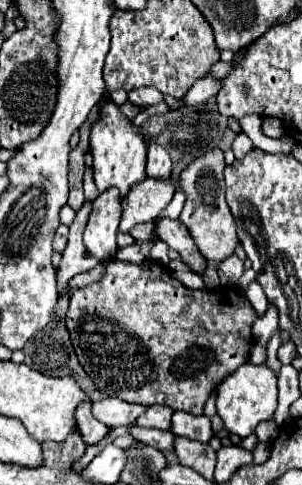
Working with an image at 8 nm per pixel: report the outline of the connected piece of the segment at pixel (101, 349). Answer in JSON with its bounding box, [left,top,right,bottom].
[66,260,256,416]

